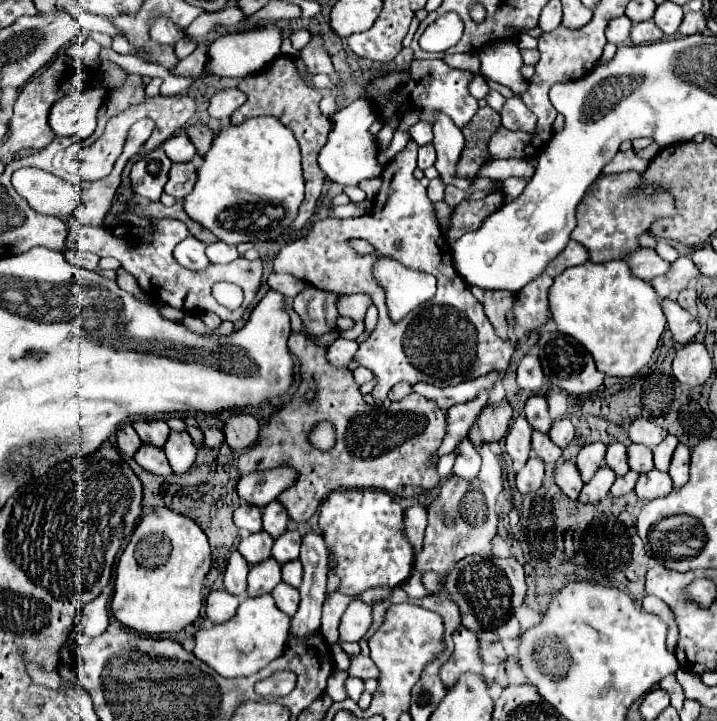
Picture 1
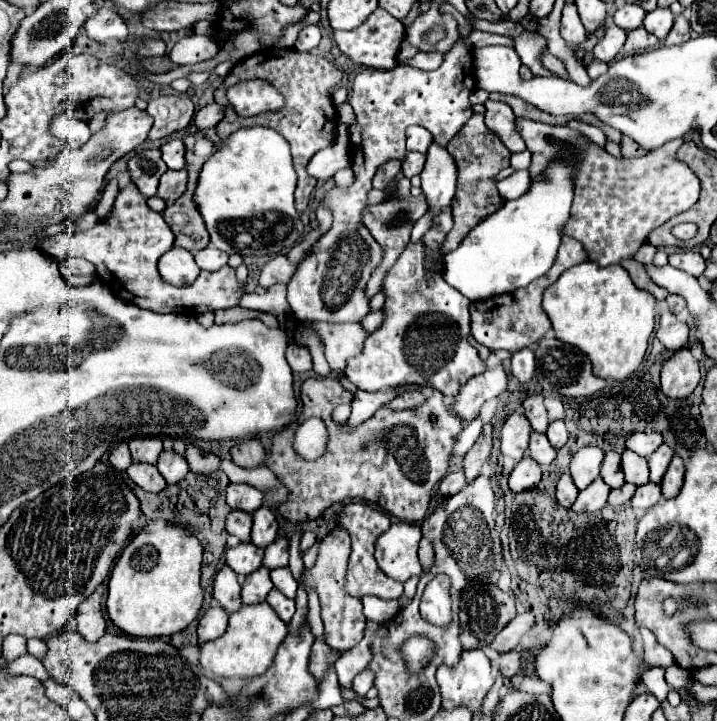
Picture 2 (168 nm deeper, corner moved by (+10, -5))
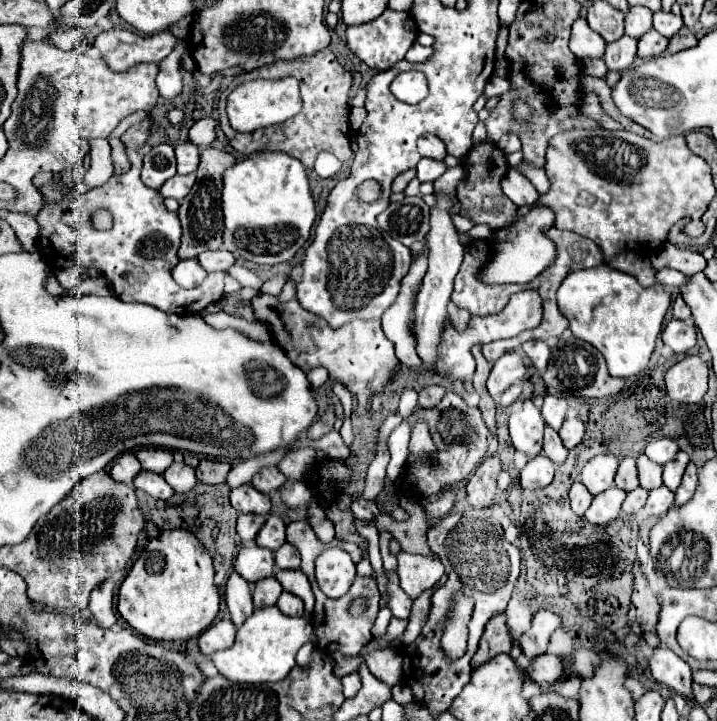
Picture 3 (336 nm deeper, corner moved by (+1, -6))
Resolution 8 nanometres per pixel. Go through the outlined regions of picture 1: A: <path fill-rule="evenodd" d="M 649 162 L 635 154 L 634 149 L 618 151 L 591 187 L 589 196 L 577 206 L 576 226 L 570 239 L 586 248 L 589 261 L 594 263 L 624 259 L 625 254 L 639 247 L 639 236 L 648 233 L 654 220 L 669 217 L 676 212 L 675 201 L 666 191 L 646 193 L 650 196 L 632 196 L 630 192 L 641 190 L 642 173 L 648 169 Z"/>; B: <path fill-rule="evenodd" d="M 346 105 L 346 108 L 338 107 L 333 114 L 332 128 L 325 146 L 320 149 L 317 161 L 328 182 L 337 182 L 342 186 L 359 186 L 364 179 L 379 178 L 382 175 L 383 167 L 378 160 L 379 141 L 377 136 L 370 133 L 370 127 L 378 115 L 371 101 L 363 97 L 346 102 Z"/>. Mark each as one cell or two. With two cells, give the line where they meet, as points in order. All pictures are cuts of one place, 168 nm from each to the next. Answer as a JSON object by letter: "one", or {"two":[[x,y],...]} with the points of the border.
{"A":{"two":[[641,173],[635,170],[628,170],[600,175]]},"B":"one"}

